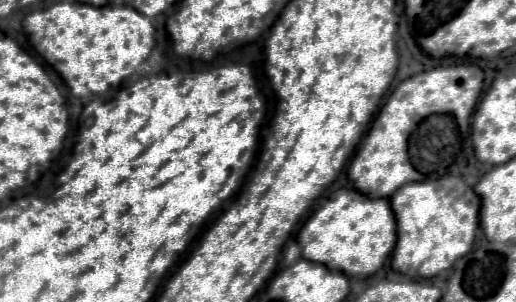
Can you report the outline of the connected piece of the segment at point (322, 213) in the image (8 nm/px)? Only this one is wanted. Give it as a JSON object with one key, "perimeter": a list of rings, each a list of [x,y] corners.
{"perimeter":[[[342,188],[304,221],[298,231],[298,241],[318,241],[304,245],[304,259],[328,265],[328,269],[340,269],[348,277],[366,279],[374,275],[392,253],[396,243],[396,219],[388,199],[368,199],[354,188]]]}

